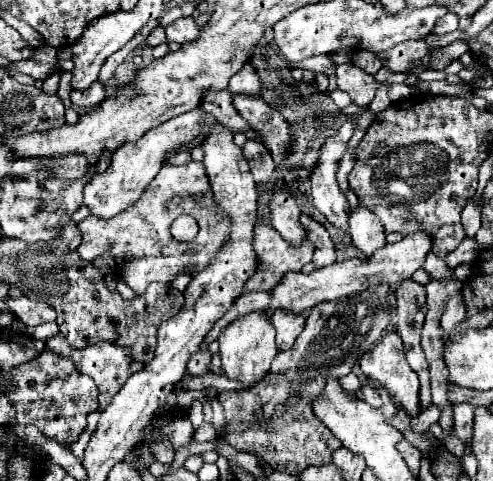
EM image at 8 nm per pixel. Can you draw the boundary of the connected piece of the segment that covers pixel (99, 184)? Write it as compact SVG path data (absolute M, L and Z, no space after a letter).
M193 109L189 113L183 113L181 117L173 117L165 123L161 123L159 127L151 129L149 133L145 133L145 137L141 137L141 141L137 141L137 145L123 145L111 157L109 169L105 173L95 173L93 181L85 187L83 203L91 209L93 215L97 215L101 219L115 217L117 213L121 213L123 209L127 209L141 197L141 193L145 191L149 181L153 181L153 177L159 173L163 161L171 153L199 141L199 137L203 137L205 131L207 131L205 113L201 109Z

